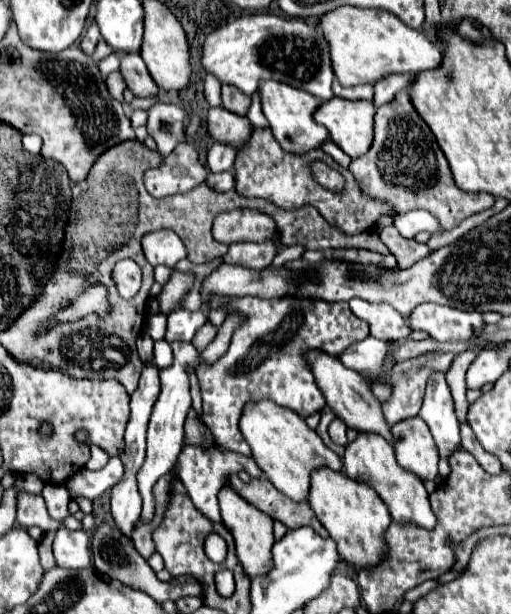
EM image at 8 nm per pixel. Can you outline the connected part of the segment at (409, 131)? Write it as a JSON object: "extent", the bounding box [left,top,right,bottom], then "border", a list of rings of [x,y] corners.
{"extent":[351,89,495,229],"border":[[[407,89],[399,91],[391,103],[377,107],[373,145],[369,153],[351,161],[351,173],[361,193],[371,199],[389,203],[397,213],[425,209],[433,213],[445,229],[457,227],[463,219],[483,213],[495,203],[495,197],[489,193],[467,193],[455,187],[449,165],[429,125],[415,113]]]}

